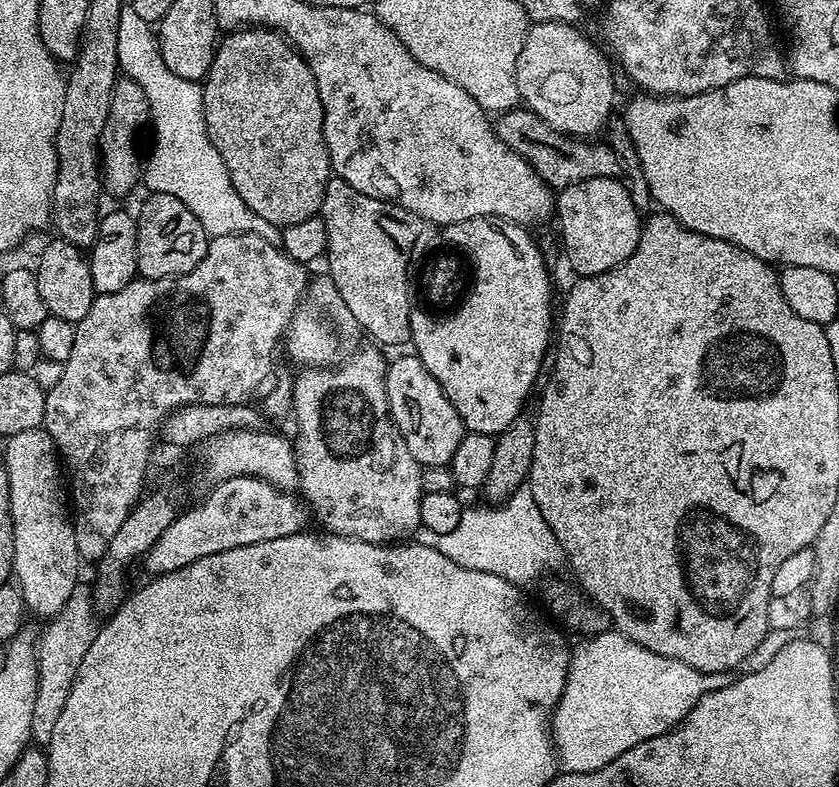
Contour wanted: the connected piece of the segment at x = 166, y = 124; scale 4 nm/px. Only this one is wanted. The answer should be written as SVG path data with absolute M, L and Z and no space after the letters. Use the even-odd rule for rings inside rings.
M126 4L119 12L118 24L118 60L119 71L132 79L147 91L149 110L151 112L150 132L152 130L152 149L146 154L146 163L142 168L142 184L148 187L149 193L161 192L170 194L202 222L202 230L206 230L209 238L230 234L231 232L249 232L258 234L258 238L266 238L266 242L279 245L281 229L275 228L266 218L258 218L242 198L234 190L234 182L230 182L230 174L226 170L226 162L222 162L222 154L214 150L206 130L204 117L204 90L197 81L178 78L170 66L166 66L159 52L159 37L143 18L135 13L130 4Z

